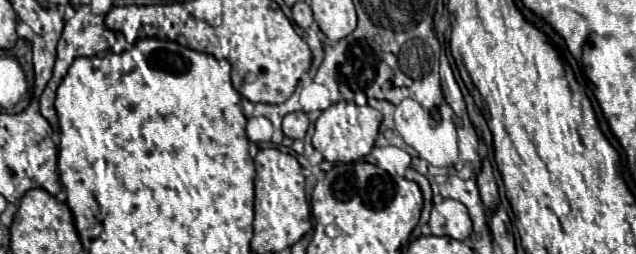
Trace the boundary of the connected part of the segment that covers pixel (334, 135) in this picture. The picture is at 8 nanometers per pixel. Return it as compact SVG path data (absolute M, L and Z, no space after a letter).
M337 102L331 104L315 122L313 147L323 154L329 162L355 162L365 158L375 146L375 138L379 132L383 114L371 106L357 106L353 102Z

